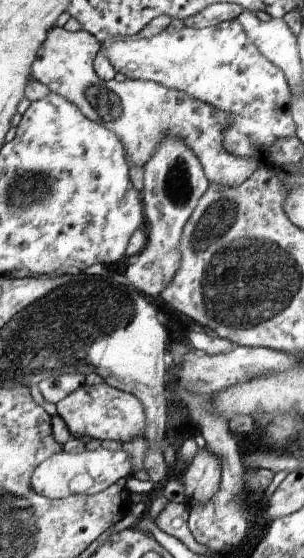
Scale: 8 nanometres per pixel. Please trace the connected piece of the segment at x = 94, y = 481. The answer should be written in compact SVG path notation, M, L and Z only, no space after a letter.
M98 448L95 451L78 453L59 452L46 459L35 469L31 487L42 496L50 499L61 499L75 493L97 495L112 487L120 478L131 476L131 456L125 450L109 451Z

